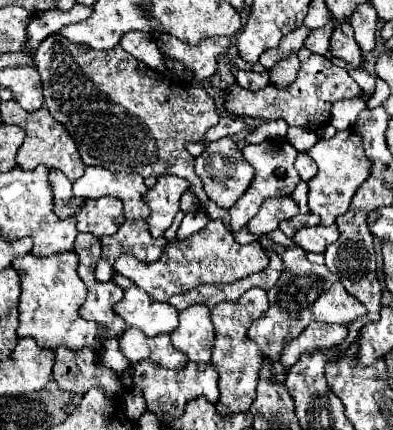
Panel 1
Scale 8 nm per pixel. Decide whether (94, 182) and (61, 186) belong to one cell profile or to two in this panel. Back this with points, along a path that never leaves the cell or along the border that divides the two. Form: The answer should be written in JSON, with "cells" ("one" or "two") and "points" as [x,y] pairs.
{"cells":"two","points":[[73,182],[72,195],[81,198],[81,200],[98,200],[103,196],[117,197],[117,200],[120,200],[121,204],[123,204],[125,220]]}

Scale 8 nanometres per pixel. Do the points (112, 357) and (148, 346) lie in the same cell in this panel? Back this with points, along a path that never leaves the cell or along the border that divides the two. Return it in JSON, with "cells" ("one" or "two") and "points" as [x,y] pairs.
{"cells":"two","points":[[121,335],[119,340],[119,348],[120,351],[128,358],[128,361],[130,361],[131,367]]}

